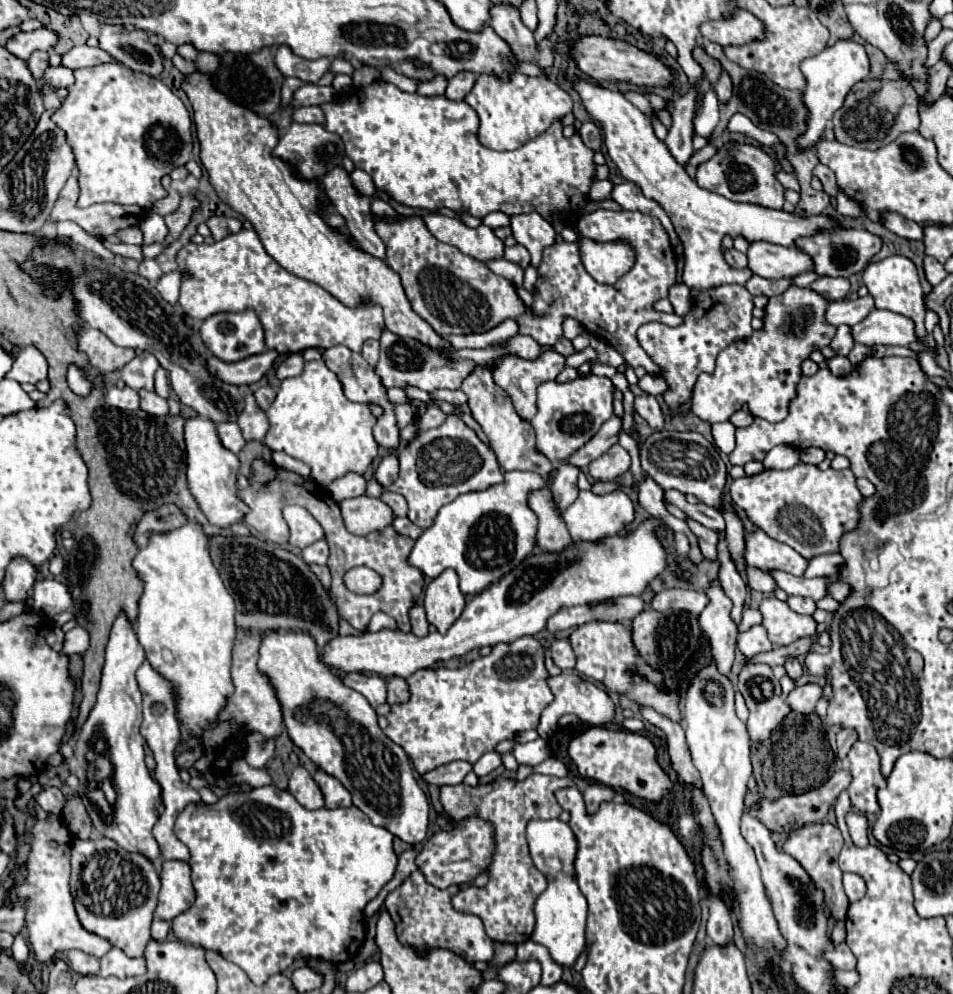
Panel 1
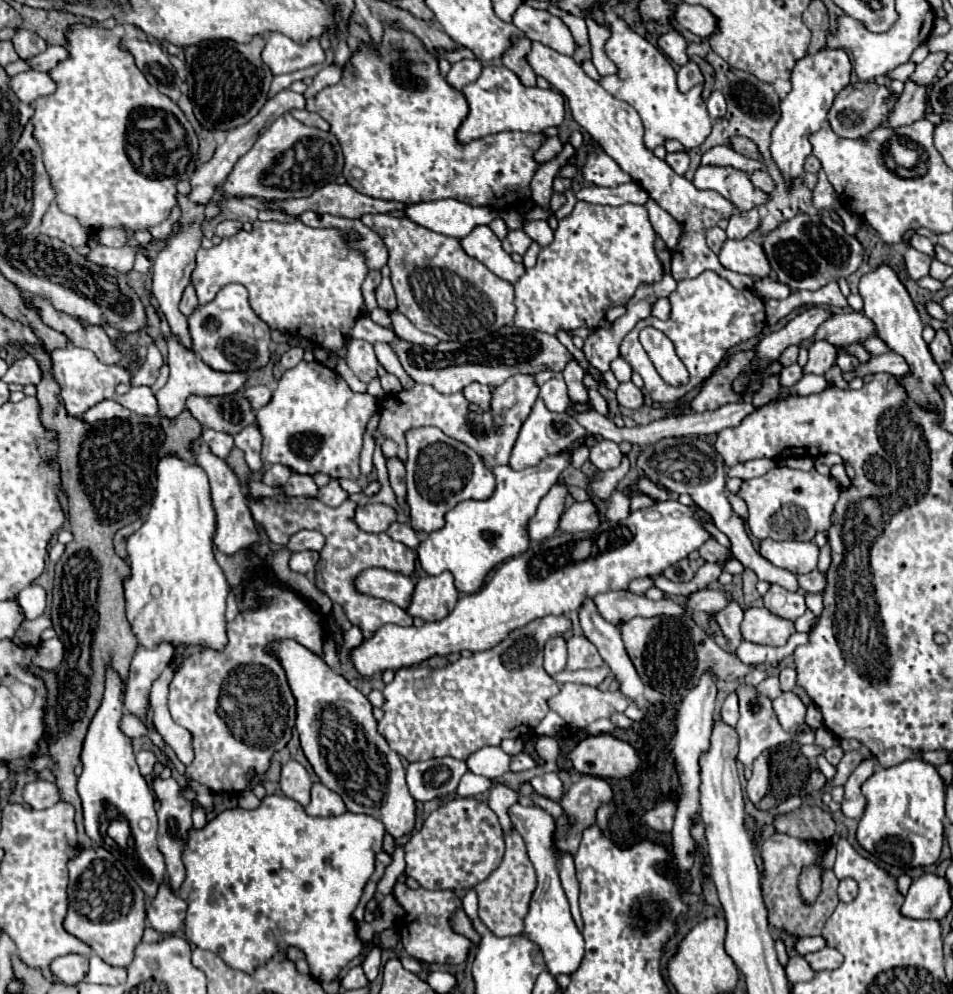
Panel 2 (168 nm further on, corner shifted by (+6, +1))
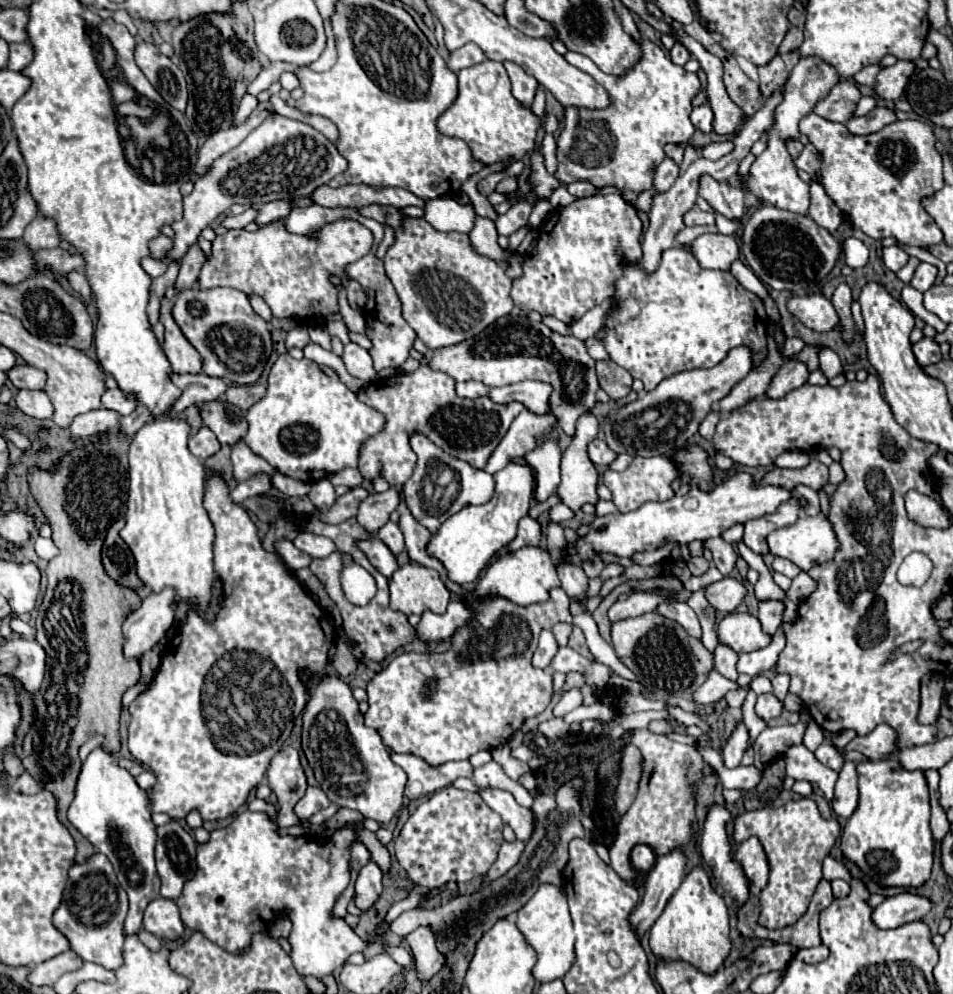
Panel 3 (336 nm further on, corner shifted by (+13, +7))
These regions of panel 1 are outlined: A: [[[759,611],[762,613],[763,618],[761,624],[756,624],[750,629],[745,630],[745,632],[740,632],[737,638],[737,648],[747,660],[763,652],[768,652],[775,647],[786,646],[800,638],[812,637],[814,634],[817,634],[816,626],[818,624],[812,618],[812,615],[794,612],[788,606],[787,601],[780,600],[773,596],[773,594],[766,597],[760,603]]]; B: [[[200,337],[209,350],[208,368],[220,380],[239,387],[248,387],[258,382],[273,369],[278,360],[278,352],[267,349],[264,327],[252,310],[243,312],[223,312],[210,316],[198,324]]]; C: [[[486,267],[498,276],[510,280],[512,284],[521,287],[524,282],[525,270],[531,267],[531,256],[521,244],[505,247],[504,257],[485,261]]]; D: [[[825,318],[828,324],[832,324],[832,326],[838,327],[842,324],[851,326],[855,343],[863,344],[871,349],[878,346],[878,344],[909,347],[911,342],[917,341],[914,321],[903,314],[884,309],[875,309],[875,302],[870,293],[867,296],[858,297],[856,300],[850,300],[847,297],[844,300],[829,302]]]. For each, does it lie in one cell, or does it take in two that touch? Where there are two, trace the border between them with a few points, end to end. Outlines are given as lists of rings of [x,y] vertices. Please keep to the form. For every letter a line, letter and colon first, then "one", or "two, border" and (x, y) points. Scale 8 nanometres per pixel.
A: two, border (761, 622), (767, 637), (775, 646)
B: two, border (266, 349), (235, 361), (225, 361), (210, 354)
C: two, border (503, 259), (517, 263), (524, 270)
D: two, border (874, 309), (862, 319), (851, 327)

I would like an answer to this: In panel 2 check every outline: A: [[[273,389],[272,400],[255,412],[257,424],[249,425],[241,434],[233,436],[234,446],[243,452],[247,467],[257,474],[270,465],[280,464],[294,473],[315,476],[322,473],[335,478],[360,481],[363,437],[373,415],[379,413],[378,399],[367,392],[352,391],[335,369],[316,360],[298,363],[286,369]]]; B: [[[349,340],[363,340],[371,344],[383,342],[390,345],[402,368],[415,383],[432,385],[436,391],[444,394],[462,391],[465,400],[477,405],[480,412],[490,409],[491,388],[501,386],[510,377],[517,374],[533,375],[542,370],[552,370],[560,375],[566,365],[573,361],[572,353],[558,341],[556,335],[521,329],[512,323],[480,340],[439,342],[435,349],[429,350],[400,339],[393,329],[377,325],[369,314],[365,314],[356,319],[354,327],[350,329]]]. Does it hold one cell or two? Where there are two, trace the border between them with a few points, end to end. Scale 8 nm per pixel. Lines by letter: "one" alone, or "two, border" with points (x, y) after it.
A: two, border (257, 424), (261, 435), (260, 458), (266, 466)
B: two, border (491, 387), (474, 381), (468, 384), (463, 391)

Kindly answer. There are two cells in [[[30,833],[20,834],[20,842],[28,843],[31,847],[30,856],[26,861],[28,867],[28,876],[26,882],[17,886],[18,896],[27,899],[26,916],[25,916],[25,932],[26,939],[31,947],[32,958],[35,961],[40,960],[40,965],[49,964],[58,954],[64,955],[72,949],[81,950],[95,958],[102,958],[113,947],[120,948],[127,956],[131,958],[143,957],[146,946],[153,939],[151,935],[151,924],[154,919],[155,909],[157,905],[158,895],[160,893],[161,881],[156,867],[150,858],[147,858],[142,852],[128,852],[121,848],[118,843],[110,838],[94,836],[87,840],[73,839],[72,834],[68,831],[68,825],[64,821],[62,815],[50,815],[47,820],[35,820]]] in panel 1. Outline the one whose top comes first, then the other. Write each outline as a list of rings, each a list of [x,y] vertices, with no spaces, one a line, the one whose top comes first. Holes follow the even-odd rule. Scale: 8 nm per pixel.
[[[50,815],[47,820],[35,820],[31,829],[30,833],[23,832],[19,836],[20,842],[30,845],[31,852],[25,863],[28,867],[26,882],[17,886],[17,893],[27,899],[25,932],[33,960],[40,960],[40,965],[49,964],[58,954],[64,955],[72,949],[102,958],[113,946],[80,924],[70,892],[73,836],[68,831],[67,823],[62,815]]]
[[[94,836],[87,840],[73,839],[71,846],[71,876],[69,888],[80,924],[120,948],[131,958],[143,957],[146,946],[153,939],[151,924],[154,919],[161,881],[156,867],[142,852],[128,852],[110,838]]]

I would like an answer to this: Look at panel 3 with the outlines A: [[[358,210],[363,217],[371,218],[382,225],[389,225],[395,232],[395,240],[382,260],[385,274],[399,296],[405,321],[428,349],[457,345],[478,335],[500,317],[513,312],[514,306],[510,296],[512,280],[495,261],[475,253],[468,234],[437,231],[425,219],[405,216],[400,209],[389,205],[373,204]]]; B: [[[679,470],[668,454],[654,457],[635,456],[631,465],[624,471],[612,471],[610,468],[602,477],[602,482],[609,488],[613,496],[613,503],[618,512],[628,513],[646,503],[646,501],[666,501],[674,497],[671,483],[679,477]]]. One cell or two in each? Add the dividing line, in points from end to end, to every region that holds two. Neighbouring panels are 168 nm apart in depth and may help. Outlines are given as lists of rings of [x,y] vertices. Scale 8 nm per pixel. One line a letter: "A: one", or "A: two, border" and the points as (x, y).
A: one
B: one

